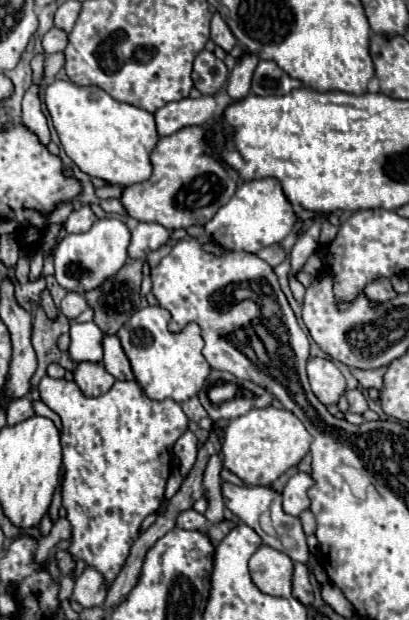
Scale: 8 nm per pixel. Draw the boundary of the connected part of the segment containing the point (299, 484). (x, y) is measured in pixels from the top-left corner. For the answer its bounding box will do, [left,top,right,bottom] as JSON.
[283,472,313,516]

